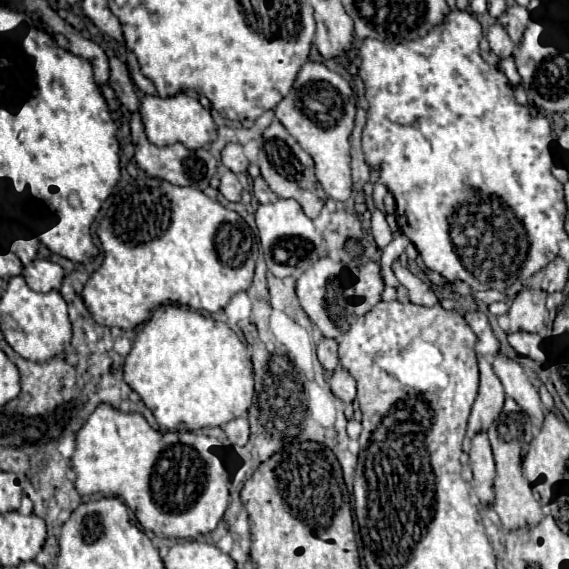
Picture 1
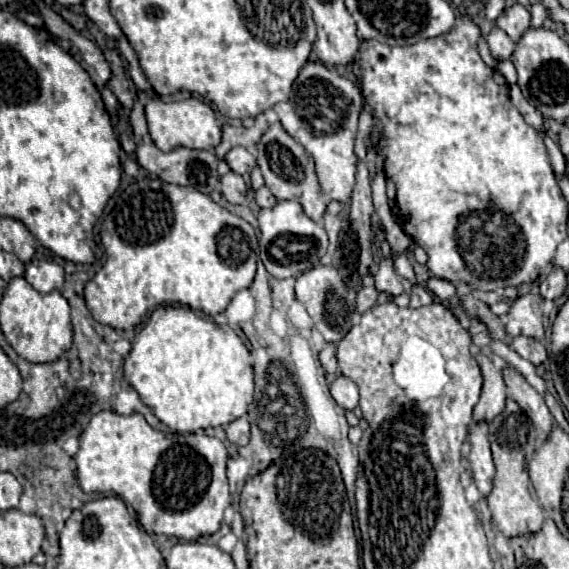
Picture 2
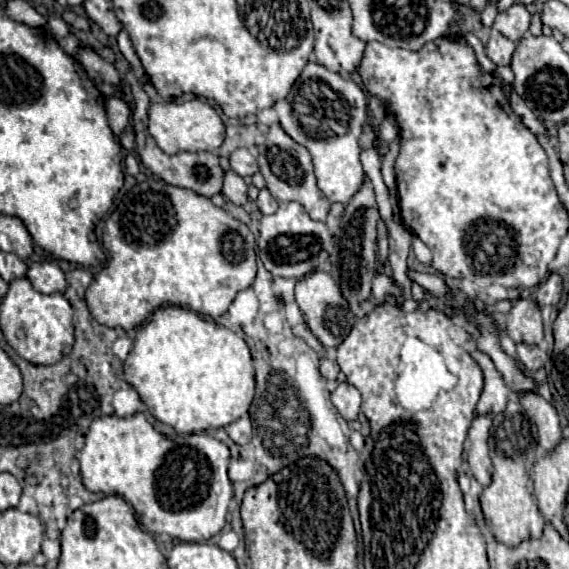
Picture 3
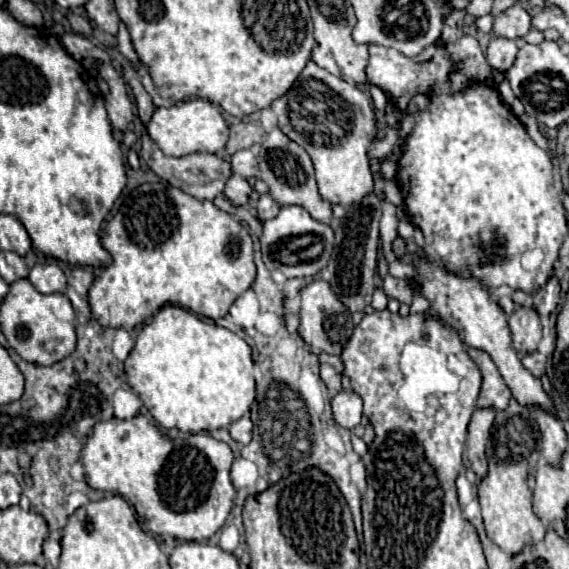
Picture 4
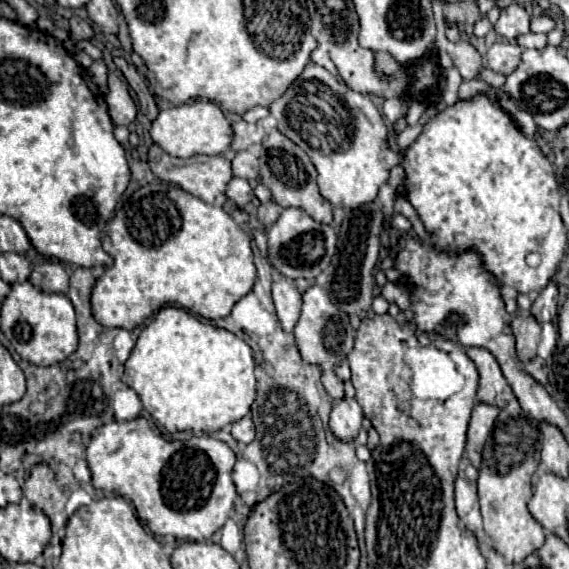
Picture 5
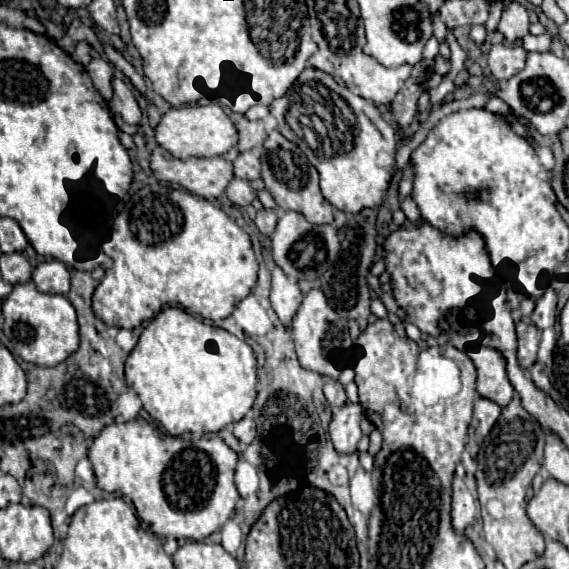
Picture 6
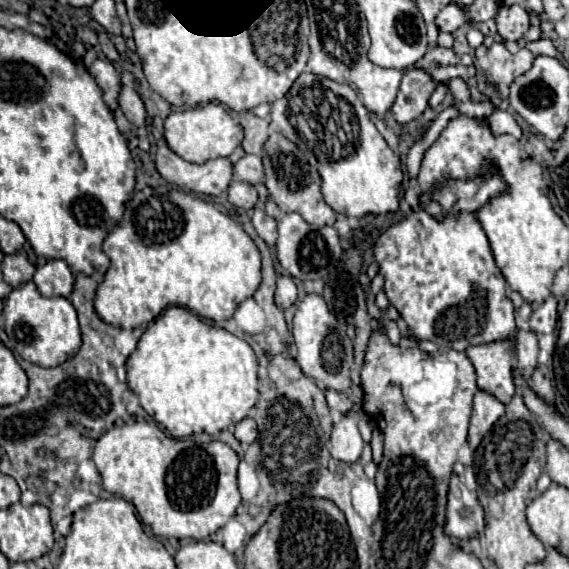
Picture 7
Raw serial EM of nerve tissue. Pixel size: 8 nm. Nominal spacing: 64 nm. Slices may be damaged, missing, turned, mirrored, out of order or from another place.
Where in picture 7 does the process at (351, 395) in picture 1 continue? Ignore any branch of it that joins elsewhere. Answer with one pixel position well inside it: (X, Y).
(347, 446)

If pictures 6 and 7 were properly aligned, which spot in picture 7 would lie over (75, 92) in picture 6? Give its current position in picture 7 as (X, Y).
(75, 92)

